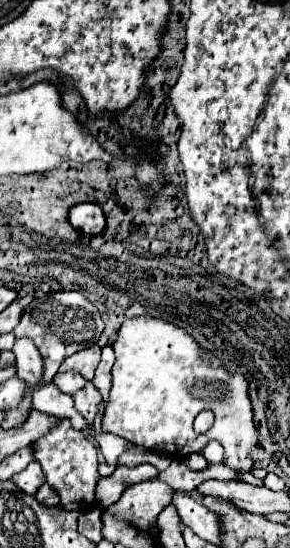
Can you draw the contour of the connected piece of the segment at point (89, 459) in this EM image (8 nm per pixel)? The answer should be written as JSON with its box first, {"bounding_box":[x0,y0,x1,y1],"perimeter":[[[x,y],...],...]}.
{"bounding_box":[34,419,100,511],"perimeter":[[[62,419],[48,435],[34,443],[34,459],[42,465],[46,483],[58,493],[60,505],[68,511],[84,511],[94,505],[94,487],[100,479],[98,475],[98,451],[86,439],[82,431],[70,427],[68,419]]]}

